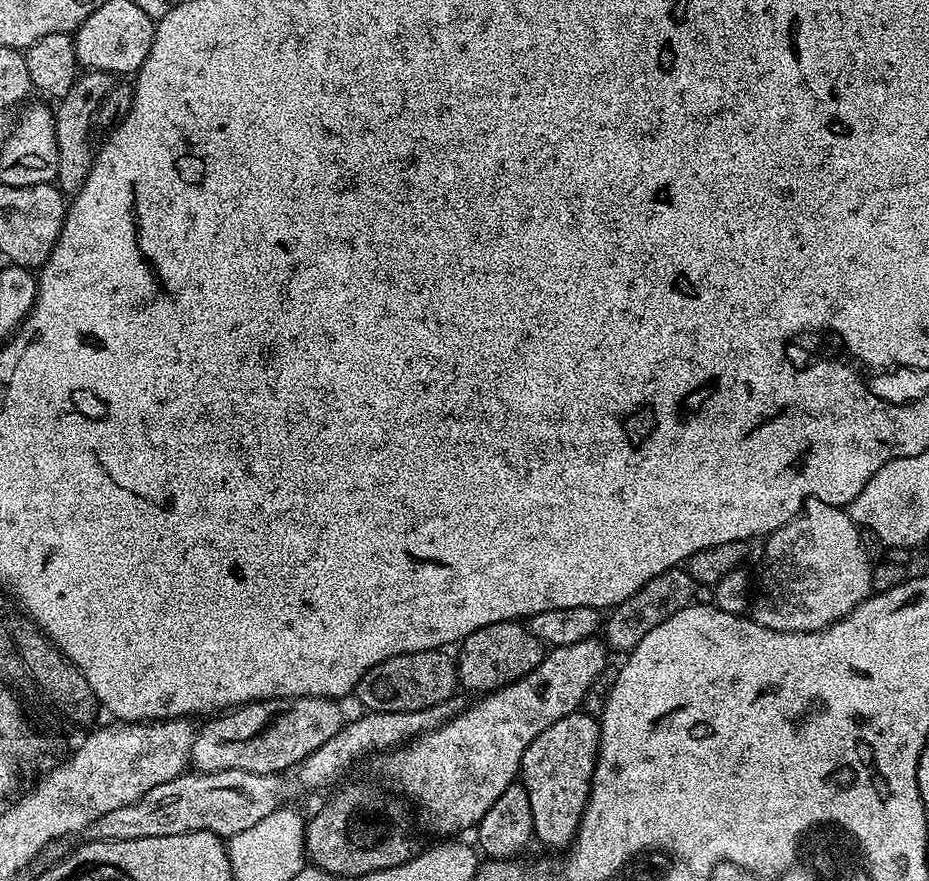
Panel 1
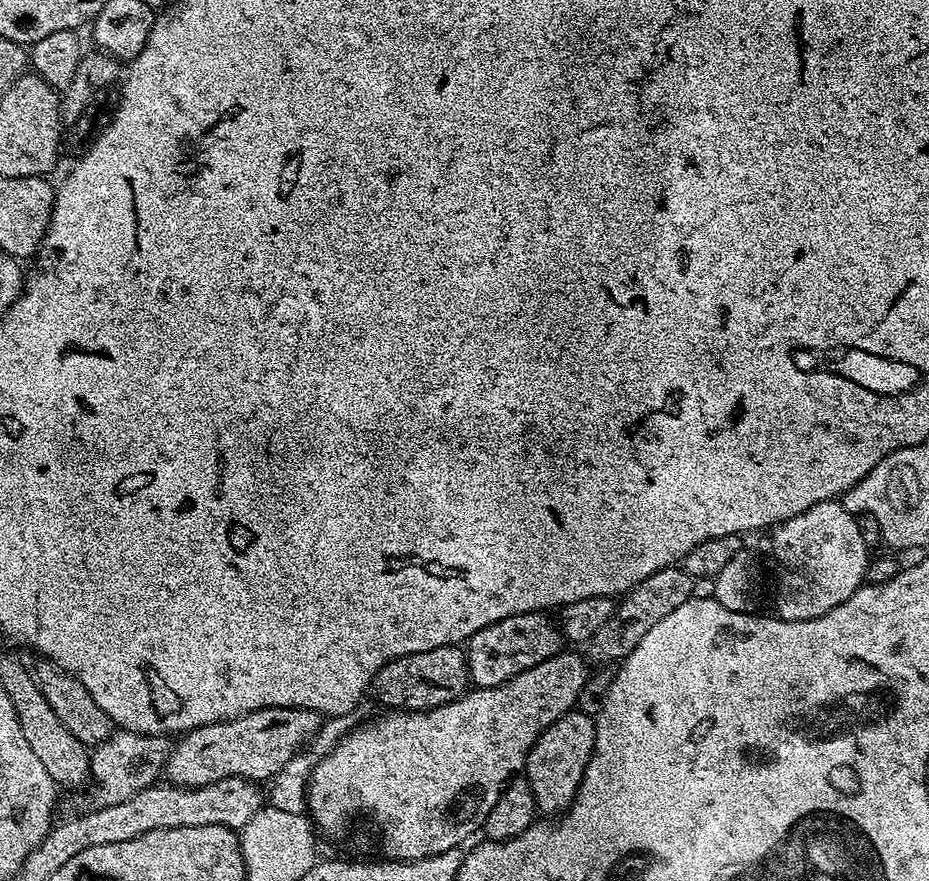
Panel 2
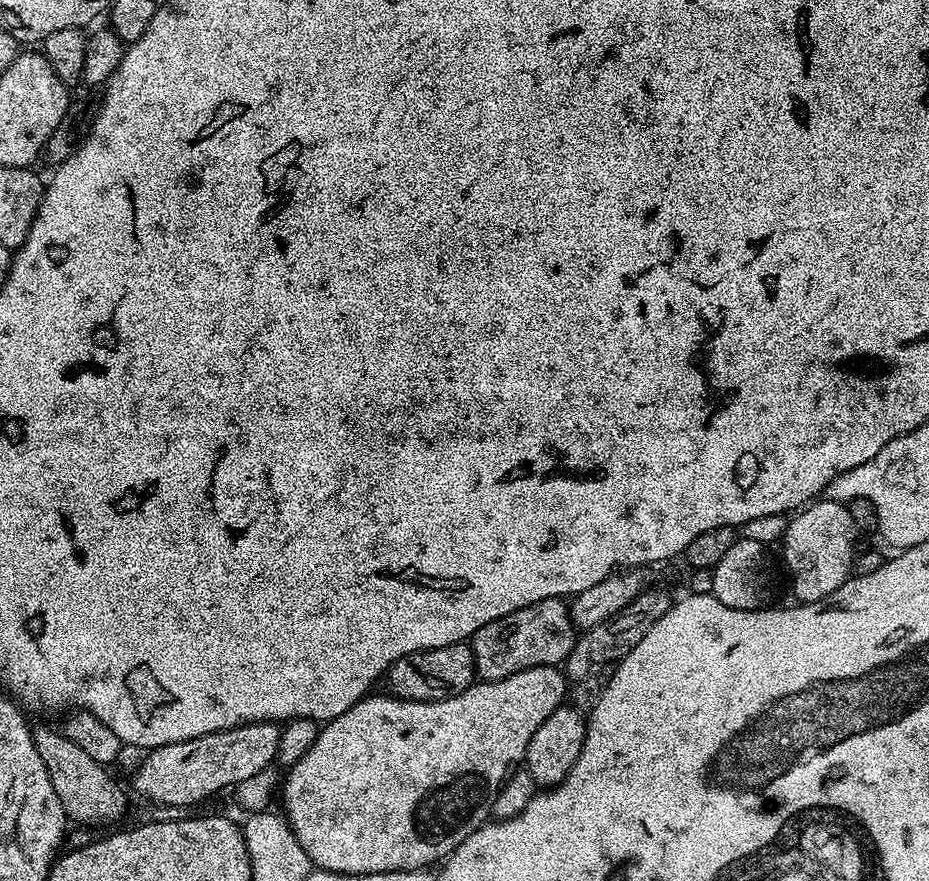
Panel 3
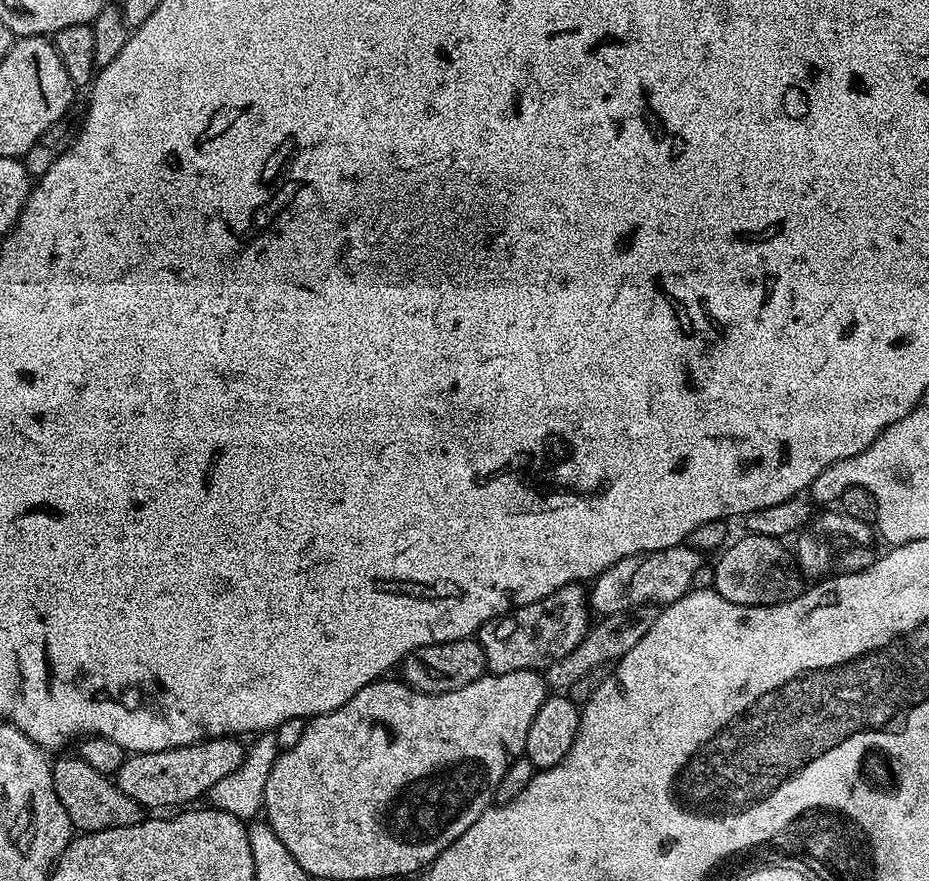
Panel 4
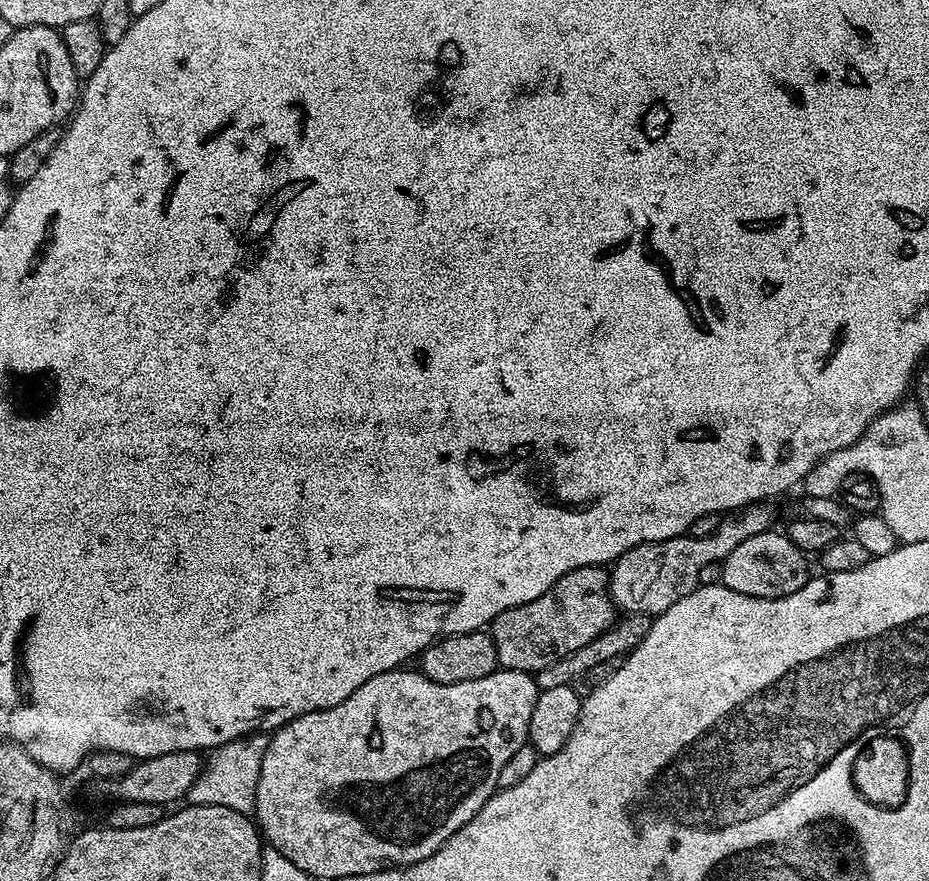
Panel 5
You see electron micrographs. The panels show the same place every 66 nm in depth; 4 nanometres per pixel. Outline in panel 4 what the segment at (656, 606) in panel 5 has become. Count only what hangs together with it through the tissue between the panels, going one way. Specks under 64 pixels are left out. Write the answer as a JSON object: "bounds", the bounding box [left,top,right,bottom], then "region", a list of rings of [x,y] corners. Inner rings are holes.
{"bounds":[588,543,701,618],"region":[[[687,543],[679,544],[666,550],[650,552],[641,555],[639,558],[634,556],[622,558],[618,562],[614,562],[614,566],[607,568],[602,575],[597,576],[595,580],[591,581],[590,591],[588,592],[588,602],[591,611],[597,617],[603,618],[613,616],[619,612],[625,612],[631,608],[637,608],[643,604],[654,604],[657,606],[672,604],[678,598],[685,596],[691,589],[693,575],[697,572],[701,563],[701,553],[697,552],[695,548],[689,548]]]}

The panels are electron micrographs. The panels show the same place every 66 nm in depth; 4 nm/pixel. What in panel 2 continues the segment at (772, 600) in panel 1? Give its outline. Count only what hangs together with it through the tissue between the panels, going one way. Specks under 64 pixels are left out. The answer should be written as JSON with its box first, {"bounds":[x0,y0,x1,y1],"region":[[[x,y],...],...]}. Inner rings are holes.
{"bounds":[772,499,870,620],"region":[[[839,499],[823,500],[810,510],[802,510],[785,524],[775,525],[772,536],[772,556],[776,559],[776,608],[775,615],[781,620],[809,620],[818,618],[834,606],[846,602],[865,583],[870,549],[862,542],[862,533],[858,531],[856,516],[844,509]]]}

